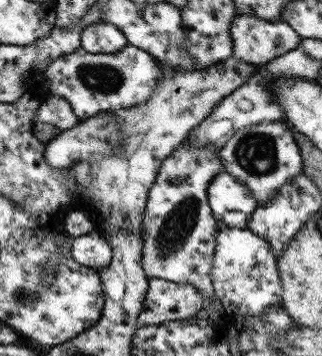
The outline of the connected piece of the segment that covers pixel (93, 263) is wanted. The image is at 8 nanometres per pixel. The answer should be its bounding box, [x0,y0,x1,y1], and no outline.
[70,231,113,271]

